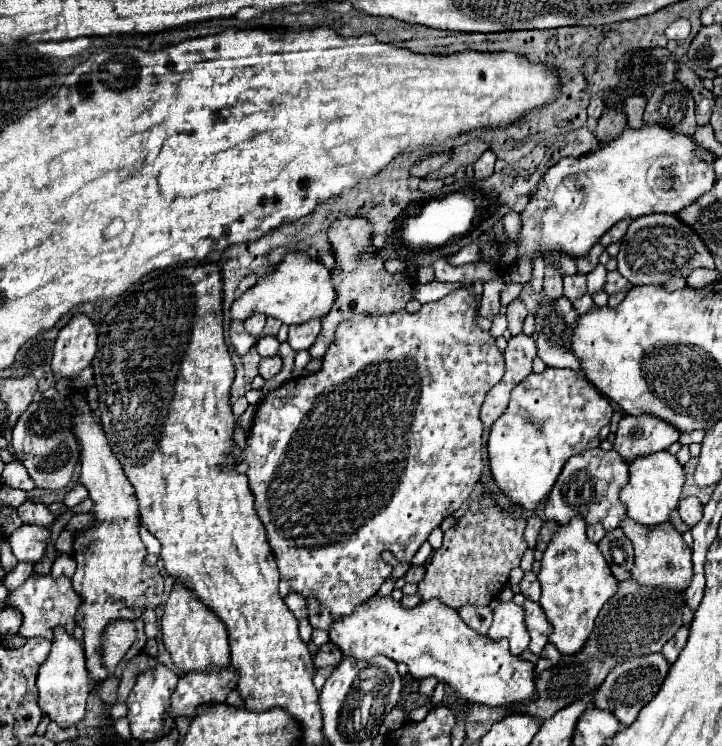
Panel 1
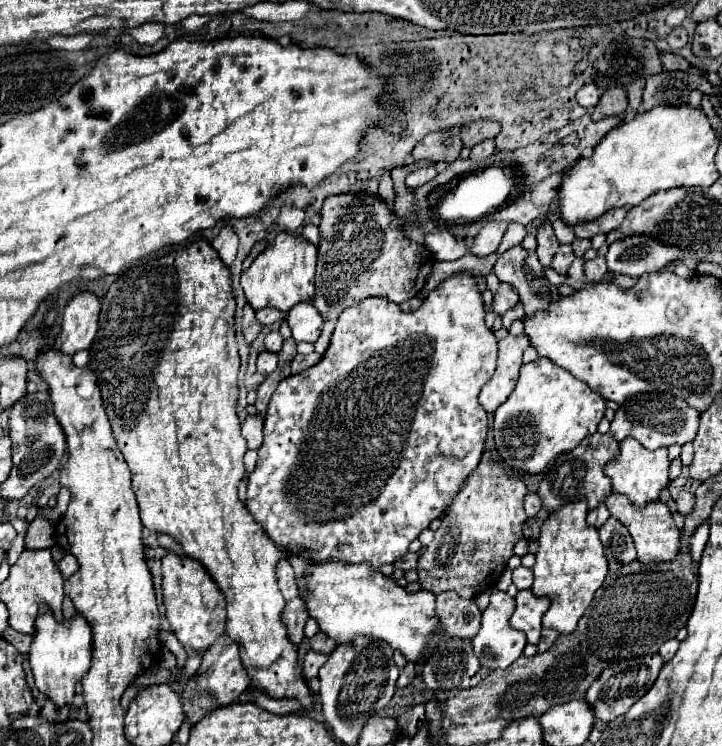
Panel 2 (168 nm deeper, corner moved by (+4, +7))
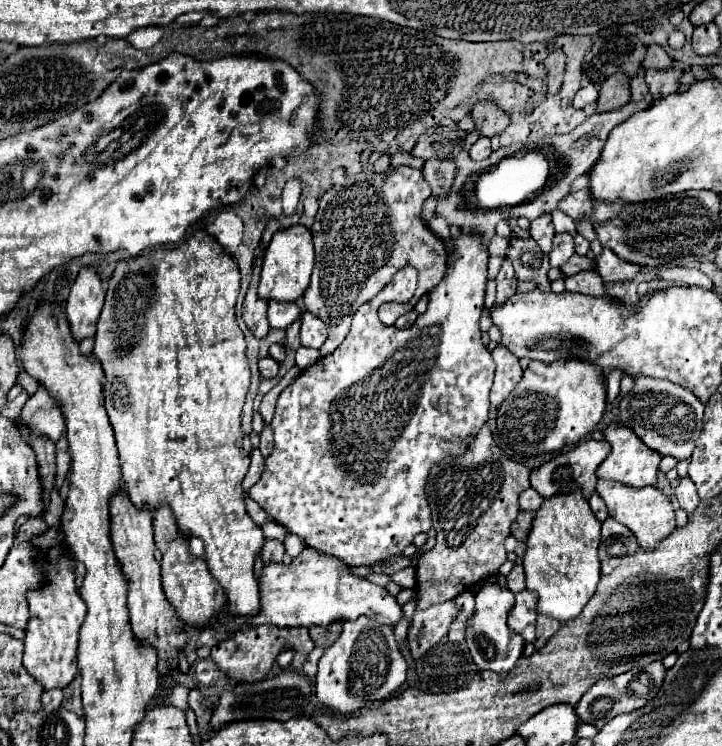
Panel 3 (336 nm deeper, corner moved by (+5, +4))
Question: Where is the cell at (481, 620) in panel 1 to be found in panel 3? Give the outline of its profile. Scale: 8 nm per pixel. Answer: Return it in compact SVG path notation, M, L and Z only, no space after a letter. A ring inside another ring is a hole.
M454 600L434 604L424 612L416 612L408 630L408 646L414 660L420 660L448 630L454 622L458 606Z

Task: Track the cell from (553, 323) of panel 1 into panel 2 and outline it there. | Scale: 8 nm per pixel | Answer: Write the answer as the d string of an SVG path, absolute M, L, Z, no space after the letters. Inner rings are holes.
M515 245L511 249L507 249L499 261L495 263L495 269L493 269L499 277L499 281L507 281L511 283L517 291L519 291L519 297L523 301L523 307L525 307L525 315L529 313L535 313L535 311L541 311L541 309L547 309L551 305L551 301L555 301L559 297L559 291L555 285L551 285L547 279L545 279L545 267L539 263L539 257L535 251L525 251L521 245Z

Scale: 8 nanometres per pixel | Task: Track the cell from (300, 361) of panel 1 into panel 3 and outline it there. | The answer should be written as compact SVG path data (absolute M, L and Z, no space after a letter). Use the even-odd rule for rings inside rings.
M298 348L298 352L296 352L296 364L300 366L300 368L308 368L308 366L312 366L314 362L318 362L320 360L320 352L318 350L310 350L310 348Z

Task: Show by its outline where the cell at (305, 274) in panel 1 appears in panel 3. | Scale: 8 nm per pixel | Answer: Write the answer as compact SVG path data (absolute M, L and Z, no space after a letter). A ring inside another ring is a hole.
M296 224L288 230L280 230L272 236L260 272L258 296L262 300L276 300L276 302L296 302L310 284L310 274L314 268L314 248L312 248L312 234L302 224Z

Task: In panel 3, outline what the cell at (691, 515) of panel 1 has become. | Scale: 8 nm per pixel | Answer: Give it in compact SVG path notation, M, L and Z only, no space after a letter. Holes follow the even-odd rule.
M688 476L680 480L680 484L678 484L678 488L676 488L674 494L676 494L676 500L678 500L680 508L684 508L688 514L692 514L696 510L696 506L700 504L696 486L692 484L692 480Z

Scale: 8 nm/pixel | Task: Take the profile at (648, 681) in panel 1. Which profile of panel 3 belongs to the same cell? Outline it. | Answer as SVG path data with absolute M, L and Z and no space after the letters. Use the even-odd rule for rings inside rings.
M660 660L648 664L648 666L642 666L642 668L632 668L620 676L614 676L614 678L600 678L580 700L580 704L576 706L576 712L580 716L580 720L584 722L590 722L592 726L596 726L598 730L608 722L612 720L614 716L618 714L626 714L626 712L632 712L632 710L638 710L642 708L650 698L656 696L656 692L660 690L662 686L662 680L664 680L664 674L666 674L666 668Z

